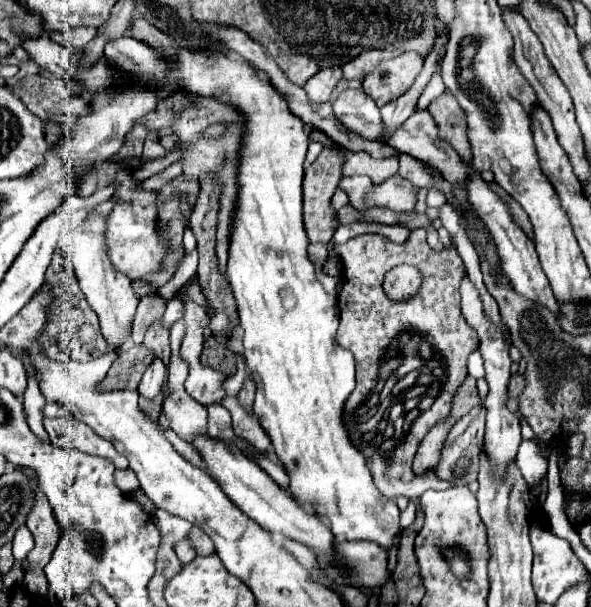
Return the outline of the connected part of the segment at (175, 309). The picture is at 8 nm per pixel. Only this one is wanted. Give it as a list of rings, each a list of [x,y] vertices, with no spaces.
[[[176,290],[176,292],[174,292],[174,296],[166,302],[166,312],[164,312],[164,326],[166,326],[166,328],[170,328],[176,320],[180,320],[180,318],[182,318],[184,302],[180,300],[178,292],[180,292],[180,290]]]

